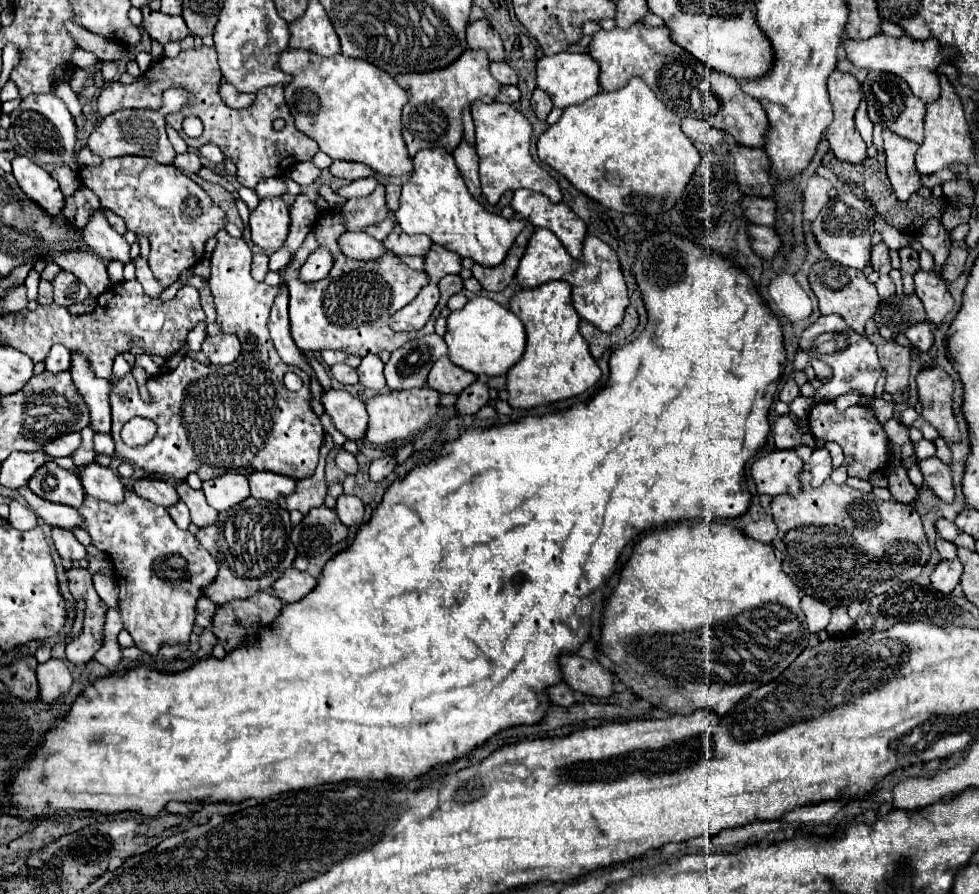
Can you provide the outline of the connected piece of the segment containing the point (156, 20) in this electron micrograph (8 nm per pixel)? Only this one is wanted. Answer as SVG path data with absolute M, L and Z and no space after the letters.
M149 6L143 8L143 26L149 36L161 44L169 40L183 40L189 34L181 16L165 16L163 12L155 12Z

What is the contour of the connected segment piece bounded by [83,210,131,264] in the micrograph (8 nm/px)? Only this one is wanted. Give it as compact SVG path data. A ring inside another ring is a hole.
M95 212L93 218L89 220L89 224L83 228L83 238L87 242L87 246L105 262L111 260L119 260L121 264L129 264L131 256L129 256L129 244L125 242L125 238L117 232L113 232L113 228L109 226L109 222L105 220L103 212Z

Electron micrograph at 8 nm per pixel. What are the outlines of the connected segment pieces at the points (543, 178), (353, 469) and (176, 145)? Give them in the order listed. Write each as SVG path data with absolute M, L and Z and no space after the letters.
M475 102L471 106L471 112L475 122L475 148L477 148L477 156L481 158L479 178L487 202L497 204L503 192L517 188L529 188L545 194L551 202L561 202L561 188L557 180L547 170L543 170L529 152L533 126L529 126L527 118L515 106L501 102L493 102L493 104Z
M339 450L335 456L335 464L345 472L345 474L357 474L357 460L351 452Z
M166 125L166 131L167 131L169 140L173 148L177 152L177 154L183 154L189 150L185 141L179 136L179 134L177 134L175 130L173 130L173 128Z

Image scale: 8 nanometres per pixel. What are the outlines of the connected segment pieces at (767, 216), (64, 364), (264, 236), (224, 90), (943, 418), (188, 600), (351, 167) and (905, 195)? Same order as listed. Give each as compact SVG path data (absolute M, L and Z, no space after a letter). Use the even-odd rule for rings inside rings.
M745 196L743 198L743 210L749 222L763 224L763 226L775 226L775 200L773 198L755 198Z
M55 344L45 358L45 366L49 372L69 370L69 364L71 364L71 352L63 344Z
M263 198L249 216L251 240L263 252L279 250L289 234L289 208L281 198Z
M227 82L221 84L221 98L229 108L249 108L255 100L255 94L243 94L237 92L233 86L229 86Z
M939 366L925 368L917 376L917 388L923 406L923 418L937 428L943 440L949 444L959 444L961 434L953 414L953 378Z
M129 486L121 504L85 496L79 514L85 518L83 530L91 534L93 546L105 552L115 566L119 614L135 646L155 656L165 644L189 642L195 626L195 604L203 596L203 588L217 576L217 562L201 542L189 530L179 530L163 506L147 502Z
M333 162L329 166L329 172L335 176L335 178L345 178L345 180L357 180L357 178L365 178L365 176L371 176L373 170L363 166L363 164L351 164L351 162Z
M883 130L883 140L885 140L885 156L887 156L887 176L891 180L893 192L897 200L905 202L915 194L921 186L935 188L939 184L945 184L949 178L951 170L941 170L935 172L933 176L921 176L913 164L915 152L919 144L913 144L911 140L905 140L889 130Z

